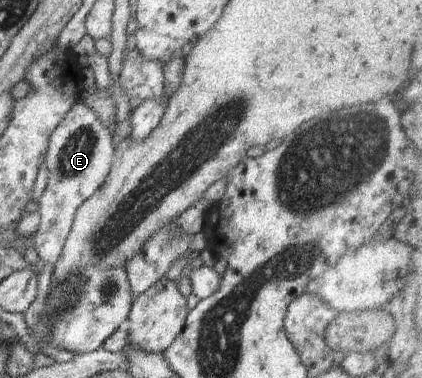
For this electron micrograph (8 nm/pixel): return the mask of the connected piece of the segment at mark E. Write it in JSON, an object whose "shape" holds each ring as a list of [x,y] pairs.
{"shape":[[[75,103],[51,133],[43,161],[49,171],[48,183],[36,202],[41,219],[33,234],[32,248],[42,259],[41,263],[57,263],[78,208],[106,181],[114,150],[112,132],[86,104]]]}

